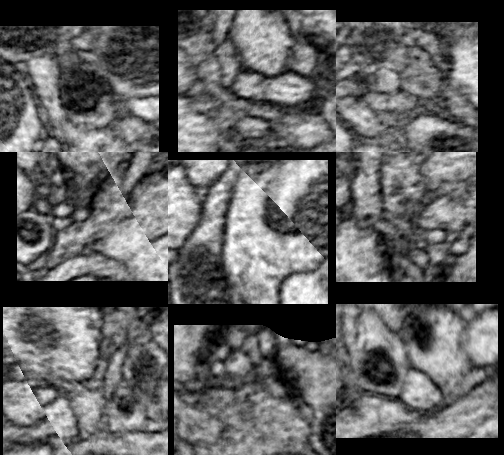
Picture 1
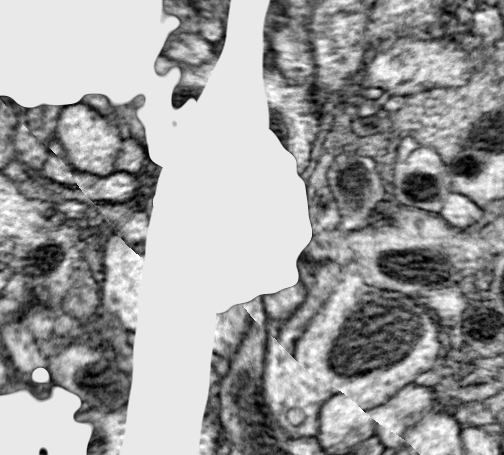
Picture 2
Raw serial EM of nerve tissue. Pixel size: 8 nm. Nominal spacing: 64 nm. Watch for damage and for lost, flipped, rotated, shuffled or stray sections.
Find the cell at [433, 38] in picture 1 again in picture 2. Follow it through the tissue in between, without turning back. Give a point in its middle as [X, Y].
[94, 257]

